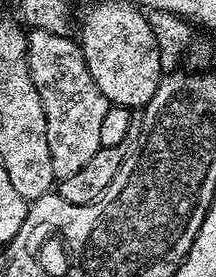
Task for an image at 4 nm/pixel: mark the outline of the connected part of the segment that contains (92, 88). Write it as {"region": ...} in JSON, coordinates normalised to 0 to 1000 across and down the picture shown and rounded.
{"region":[[[157,101],[125,119],[125,137],[139,282],[213,412],[231,588],[250,596],[259,650],[301,650],[324,628],[380,614],[463,534],[472,426],[491,426],[509,379],[398,238],[389,184],[329,126],[273,130]]]}

